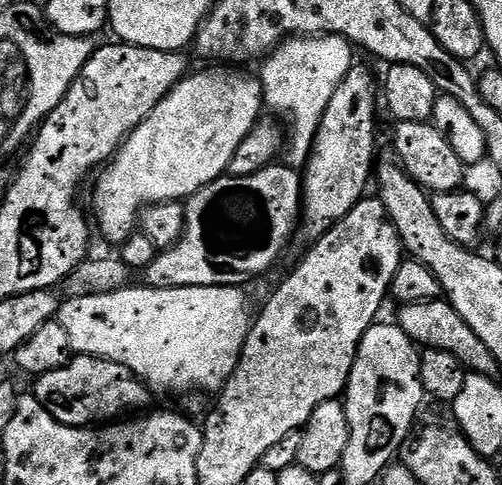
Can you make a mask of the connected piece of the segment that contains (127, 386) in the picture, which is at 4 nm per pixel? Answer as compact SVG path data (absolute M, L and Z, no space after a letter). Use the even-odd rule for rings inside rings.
M73 357L62 368L46 372L35 379L36 399L58 420L67 426L95 427L119 419L127 410L140 412L148 402L149 387L145 386L130 368L105 358ZM141 409L141 410L140 410Z

